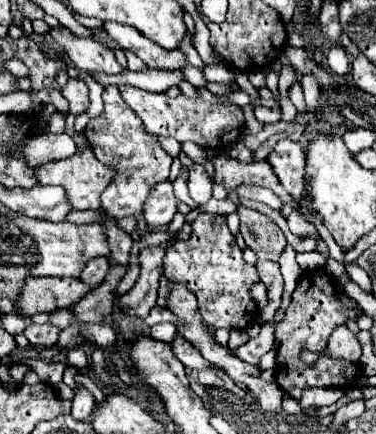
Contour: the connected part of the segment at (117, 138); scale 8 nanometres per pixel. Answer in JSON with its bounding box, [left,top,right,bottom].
[84,85,172,233]

